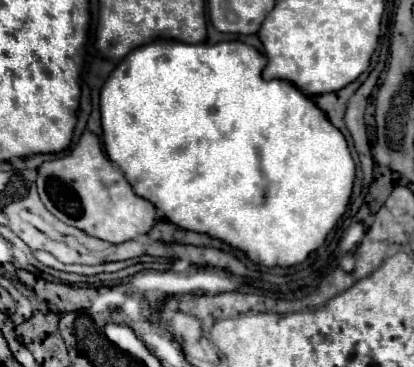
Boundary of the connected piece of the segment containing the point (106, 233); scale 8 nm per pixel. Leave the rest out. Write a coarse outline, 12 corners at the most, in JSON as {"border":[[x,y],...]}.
{"border":[[84,130],[36,184],[58,220],[112,244],[136,240],[156,208],[134,194]]}

